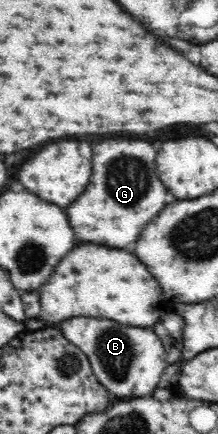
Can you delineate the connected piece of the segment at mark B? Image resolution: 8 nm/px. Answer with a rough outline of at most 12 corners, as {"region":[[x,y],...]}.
{"region":[[74,317],[59,328],[98,382],[152,395],[169,365],[152,327]]}

